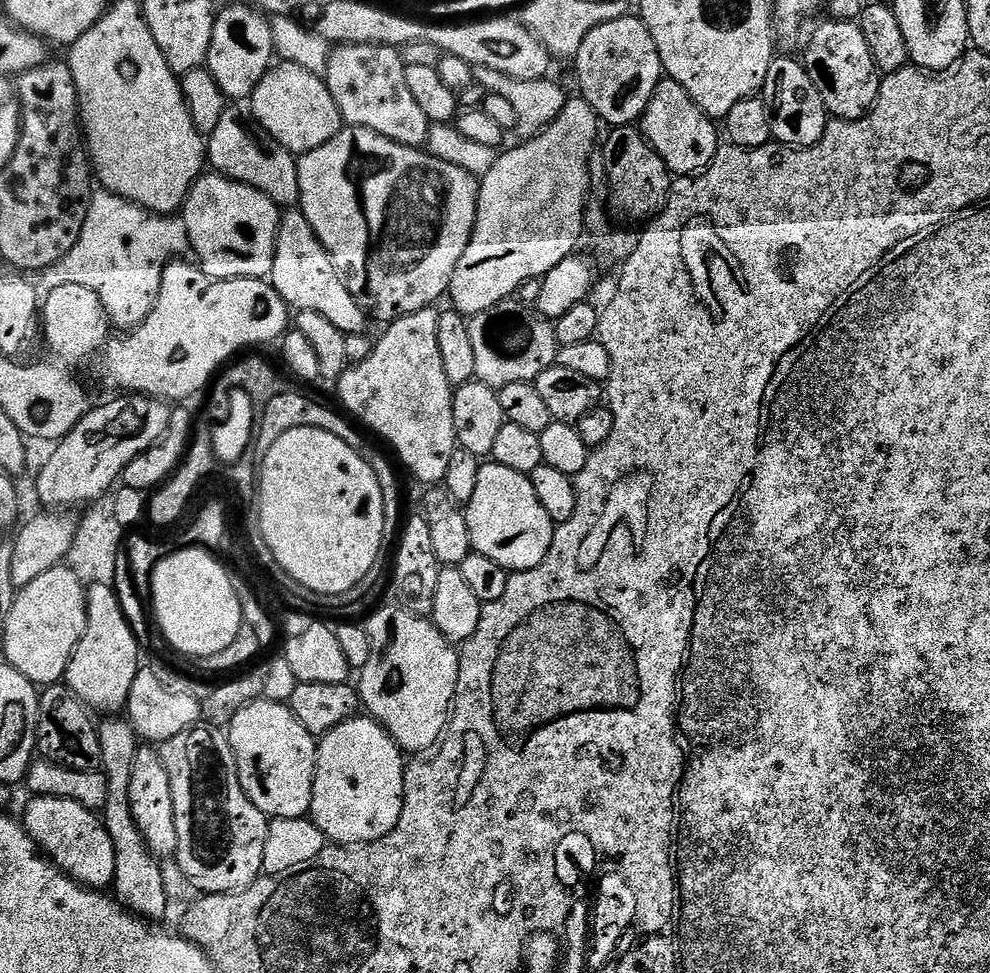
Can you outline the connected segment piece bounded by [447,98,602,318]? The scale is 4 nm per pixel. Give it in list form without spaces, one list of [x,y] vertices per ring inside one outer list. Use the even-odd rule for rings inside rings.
[[[582,98],[569,99],[564,109],[558,114],[555,121],[544,130],[533,136],[532,139],[525,139],[520,142],[517,148],[512,148],[509,152],[501,151],[496,157],[496,161],[490,167],[479,181],[480,197],[478,198],[478,206],[476,207],[476,225],[472,231],[470,238],[470,246],[466,246],[466,254],[462,254],[462,262],[458,262],[458,270],[454,270],[454,278],[452,285],[447,290],[447,295],[452,296],[451,307],[457,312],[463,312],[465,317],[471,318],[478,315],[482,310],[490,310],[496,304],[501,304],[503,300],[515,297],[516,291],[519,290],[523,284],[528,284],[531,280],[539,281],[541,278],[547,276],[550,270],[554,270],[554,266],[558,266],[558,262],[562,262],[566,257],[573,255],[577,251],[576,243],[580,240],[580,235],[585,235],[585,215],[586,205],[589,203],[590,194],[588,194],[588,187],[593,187],[592,174],[589,169],[589,161],[591,160],[594,149],[601,139],[600,128],[602,129],[601,121],[593,108],[588,105]]]

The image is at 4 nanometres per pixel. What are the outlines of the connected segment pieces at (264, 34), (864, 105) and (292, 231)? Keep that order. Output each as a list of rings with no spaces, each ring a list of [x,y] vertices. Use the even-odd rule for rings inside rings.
[[[247,3],[244,4],[232,4],[229,8],[221,7],[217,11],[214,38],[210,42],[206,65],[224,96],[231,101],[251,97],[258,82],[272,66],[276,51],[269,17]]]
[[[831,18],[825,21],[825,24],[820,24],[813,30],[812,37],[808,40],[808,49],[802,55],[802,63],[810,74],[810,82],[814,82],[818,94],[822,94],[822,102],[829,117],[860,120],[876,105],[881,73],[871,57],[870,46],[866,46],[866,38],[862,38],[859,23]]]
[[[299,210],[285,211],[280,217],[270,283],[289,309],[322,314],[322,318],[328,319],[345,334],[364,332],[370,324],[369,313],[352,297],[350,290],[346,290],[346,282],[338,274],[330,254],[322,247],[310,222]]]

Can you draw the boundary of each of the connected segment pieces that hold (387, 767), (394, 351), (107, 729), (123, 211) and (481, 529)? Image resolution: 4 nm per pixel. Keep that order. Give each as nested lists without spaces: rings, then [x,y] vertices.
[[[357,714],[353,716],[351,720],[334,726],[334,730],[325,732],[323,736],[319,737],[316,750],[316,773],[314,774],[314,786],[312,787],[312,810],[310,818],[318,826],[318,830],[322,830],[325,841],[331,842],[336,846],[355,846],[357,844],[372,844],[376,840],[382,839],[386,834],[390,834],[390,830],[394,830],[394,826],[398,826],[398,818],[402,814],[402,806],[404,805],[405,767],[405,753],[394,742],[392,735],[390,735],[377,720],[372,719],[372,717],[367,714]]]
[[[430,307],[391,321],[385,327],[388,329],[381,334],[380,340],[378,336],[373,343],[370,358],[345,368],[340,379],[334,384],[341,402],[344,403],[343,411],[353,412],[348,414],[355,417],[369,433],[377,432],[396,451],[395,459],[400,459],[424,486],[436,486],[443,481],[446,466],[450,466],[450,458],[458,447],[454,434],[452,405],[454,385],[446,378],[446,370],[442,367],[442,354],[438,351],[439,317],[440,312],[435,307]]]
[[[104,718],[101,720],[104,721],[99,721],[98,724],[100,745],[102,746],[100,768],[104,773],[104,777],[108,779],[106,782],[106,806],[102,810],[102,819],[106,830],[110,834],[110,842],[114,842],[114,874],[116,875],[112,880],[110,888],[114,893],[116,903],[121,904],[132,915],[141,918],[153,918],[152,916],[163,914],[166,897],[164,894],[164,873],[161,861],[148,848],[144,835],[138,830],[138,822],[134,822],[134,814],[130,814],[130,769],[134,767],[134,754],[138,747],[138,737],[127,719]]]
[[[96,190],[92,193],[86,223],[74,250],[54,266],[45,268],[42,279],[48,288],[58,286],[86,286],[98,294],[108,323],[113,329],[137,328],[152,313],[162,286],[165,266],[189,251],[188,231],[183,219],[168,214],[147,212],[142,206],[112,192]]]
[[[495,462],[481,463],[478,470],[478,486],[474,490],[474,498],[466,501],[464,517],[470,530],[473,549],[486,554],[486,558],[498,562],[498,566],[502,566],[509,574],[529,572],[531,568],[537,568],[546,558],[550,542],[556,533],[556,525],[552,523],[550,514],[546,514],[542,502],[538,502],[538,494],[534,494],[531,479],[525,473],[509,470],[506,466]]]

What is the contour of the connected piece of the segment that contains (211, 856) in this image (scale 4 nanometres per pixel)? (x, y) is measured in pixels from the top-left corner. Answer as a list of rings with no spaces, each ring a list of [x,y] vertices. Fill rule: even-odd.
[[[197,726],[189,732],[178,734],[178,738],[170,738],[159,749],[160,760],[166,766],[166,774],[170,774],[170,794],[174,794],[174,822],[178,830],[178,846],[174,857],[175,863],[180,865],[189,884],[197,893],[217,896],[223,892],[240,892],[243,888],[249,888],[254,881],[260,879],[264,871],[264,855],[266,854],[266,834],[268,833],[268,825],[270,817],[262,810],[258,810],[258,806],[254,806],[254,802],[250,802],[248,795],[242,790],[240,779],[236,773],[236,759],[232,753],[231,746],[228,745],[228,733],[216,726]]]

